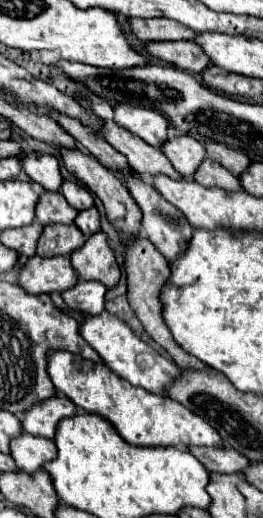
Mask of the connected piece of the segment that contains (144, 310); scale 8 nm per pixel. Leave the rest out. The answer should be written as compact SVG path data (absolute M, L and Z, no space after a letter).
M135 236L133 240L127 240L125 242L125 272L127 272L127 298L129 298L129 304L135 310L137 318L143 322L143 328L149 332L149 336L171 354L173 362L179 368L205 368L205 364L201 364L201 360L189 356L185 350L181 350L175 344L171 332L163 324L159 290L161 290L161 286L165 284L165 280L169 276L169 264L161 256L161 252L145 236Z

